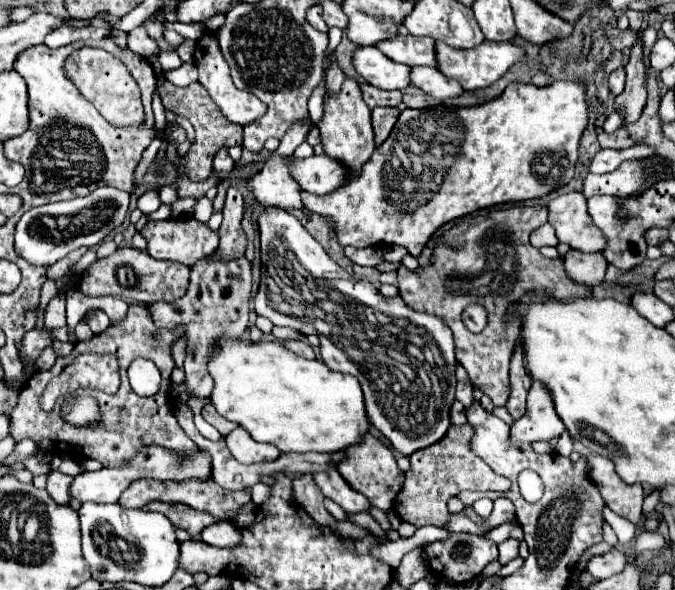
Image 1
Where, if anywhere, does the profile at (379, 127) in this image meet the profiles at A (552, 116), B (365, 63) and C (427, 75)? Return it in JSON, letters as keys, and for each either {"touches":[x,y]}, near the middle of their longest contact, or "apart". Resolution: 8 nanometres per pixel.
{"A":{"touches":[390,131]},"B":"apart","C":"apart"}

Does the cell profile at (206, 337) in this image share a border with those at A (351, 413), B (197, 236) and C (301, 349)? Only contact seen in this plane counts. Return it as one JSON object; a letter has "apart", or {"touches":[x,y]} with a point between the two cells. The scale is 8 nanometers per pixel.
{"A":{"touches":[208,357]},"B":{"touches":[199,260]},"C":"apart"}

